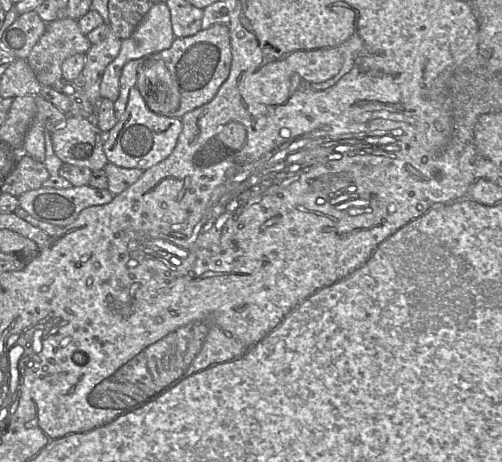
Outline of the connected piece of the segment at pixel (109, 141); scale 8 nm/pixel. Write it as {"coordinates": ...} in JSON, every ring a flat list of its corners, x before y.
{"coordinates":[[134,86,130,90,128,104,122,117,112,129,104,133,104,152,110,163,145,171,173,152,182,128,180,118,160,115,150,110,142,94]]}

